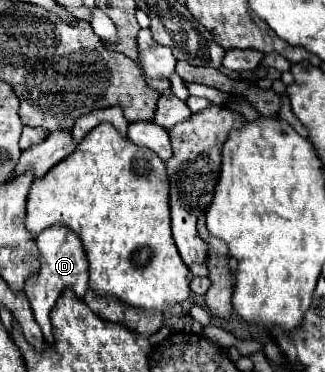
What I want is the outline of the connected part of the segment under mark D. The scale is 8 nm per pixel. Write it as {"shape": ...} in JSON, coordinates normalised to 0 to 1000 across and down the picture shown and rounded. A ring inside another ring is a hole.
{"shape":[[[166,602],[154,613],[142,613],[135,624],[117,629],[111,651],[117,651],[117,672],[123,672],[123,726],[80,747],[74,790],[92,806],[105,855],[117,866],[117,876],[129,882],[135,914],[160,919],[154,833],[166,828],[166,817],[185,801],[197,774],[222,774],[240,801],[258,801],[258,785],[271,780],[271,699],[265,699],[265,677],[258,677],[246,634],[222,629],[222,618],[197,602]]]}

